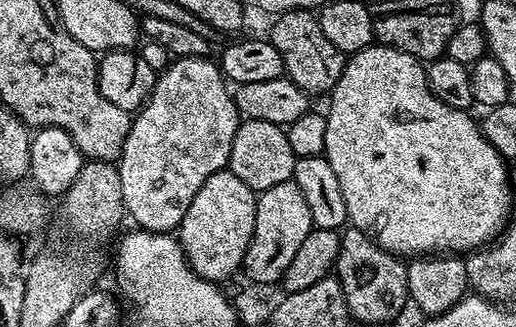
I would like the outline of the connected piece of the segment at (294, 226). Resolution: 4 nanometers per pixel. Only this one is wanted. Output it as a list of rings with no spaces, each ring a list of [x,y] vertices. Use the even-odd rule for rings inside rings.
[[[294,179],[277,183],[277,187],[269,187],[258,194],[255,198],[253,239],[249,239],[249,247],[245,251],[242,276],[247,276],[246,280],[253,285],[278,286],[285,275],[285,267],[289,267],[294,253],[301,248],[305,235],[309,235],[312,228],[309,207],[301,196],[301,187],[297,187]]]

